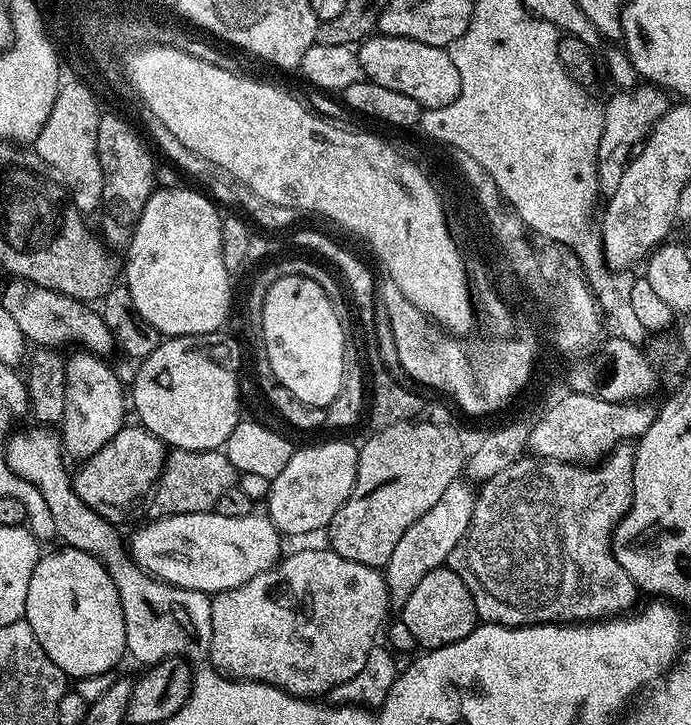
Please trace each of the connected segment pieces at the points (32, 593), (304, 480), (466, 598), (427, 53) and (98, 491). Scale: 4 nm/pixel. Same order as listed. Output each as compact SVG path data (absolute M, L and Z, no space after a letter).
M60 546L58 548L57 552L45 551L34 566L34 574L30 574L30 590L26 590L24 619L28 621L30 630L34 630L34 638L38 638L42 650L46 650L46 654L50 654L54 666L61 668L65 676L69 678L79 678L81 676L89 676L90 674L102 674L103 672L113 671L113 669L117 667L115 664L118 663L120 659L125 659L127 646L126 622L123 621L122 604L119 601L118 590L115 588L110 574L95 555L67 546Z
M328 440L325 444L297 447L282 474L268 485L266 515L285 537L308 536L311 532L327 529L328 523L352 493L356 481L357 445L348 440Z
M447 566L434 569L426 574L426 578L422 578L422 582L418 582L418 586L414 586L410 598L406 598L402 605L402 619L406 626L410 626L410 634L414 634L417 645L424 650L458 642L478 626L470 590L466 590L462 578L458 578L458 574Z
M373 34L359 45L356 57L365 80L386 86L386 90L398 90L398 94L406 94L406 98L414 98L421 109L446 106L460 93L458 69L454 67L448 48L426 46L426 42L414 42L410 38Z
M125 426L120 429L98 454L89 460L83 461L80 468L75 470L72 480L73 490L94 513L101 515L115 526L122 525L123 520L128 520L140 508L140 503L145 503L146 497L151 493L156 479L164 469L166 459L166 445L154 434L150 434L143 426Z

